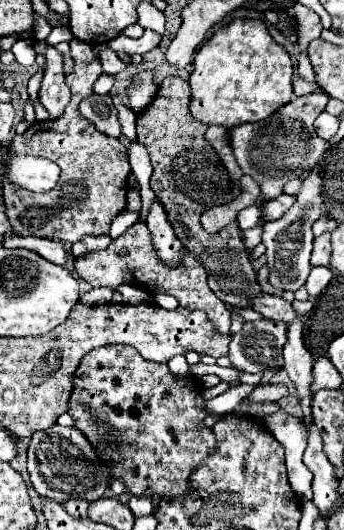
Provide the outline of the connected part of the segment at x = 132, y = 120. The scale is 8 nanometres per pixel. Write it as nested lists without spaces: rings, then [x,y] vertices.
[[[112,95],[112,99],[114,99],[114,103],[120,107],[118,111],[120,111],[120,123],[122,123],[122,133],[124,133],[124,137],[128,137],[130,143],[136,143],[136,115],[130,113],[130,109],[120,101],[120,97]]]

